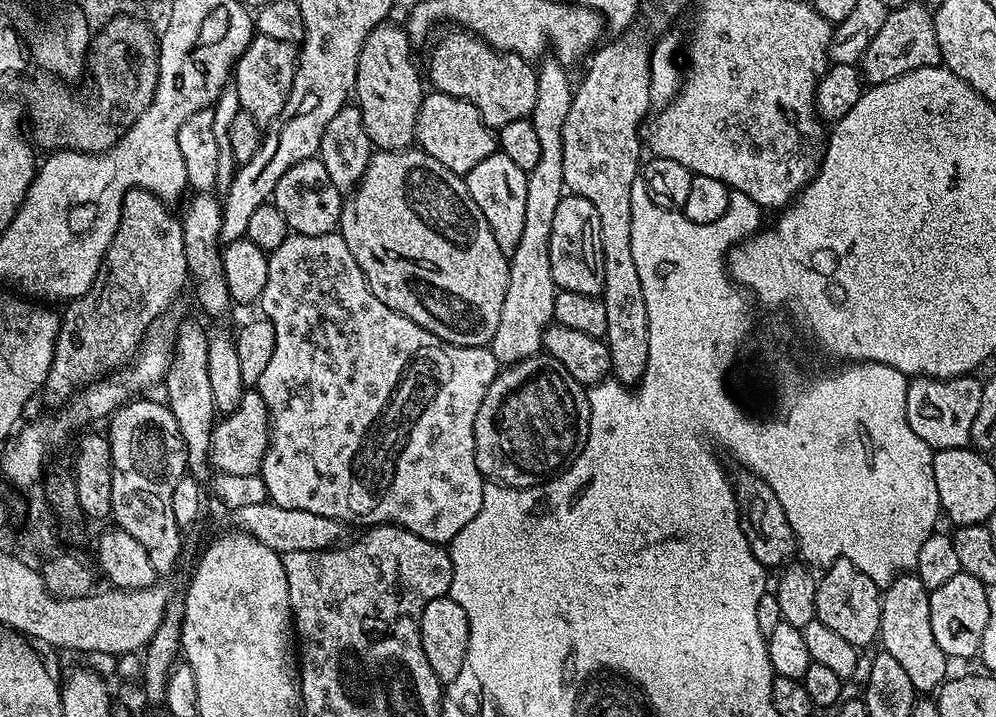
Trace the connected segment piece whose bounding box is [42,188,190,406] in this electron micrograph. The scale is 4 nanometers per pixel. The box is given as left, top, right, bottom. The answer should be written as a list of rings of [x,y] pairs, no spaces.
[[[134,188],[131,189],[122,198],[121,206],[121,221],[118,222],[117,232],[114,234],[113,241],[110,242],[109,248],[105,252],[104,261],[102,261],[97,276],[93,280],[93,284],[88,290],[76,300],[71,301],[65,307],[65,312],[60,316],[60,329],[58,330],[58,338],[54,346],[54,362],[50,362],[50,374],[46,374],[46,382],[42,389],[42,397],[48,404],[60,404],[64,406],[71,401],[72,397],[76,395],[81,386],[87,386],[101,378],[107,377],[109,374],[129,365],[132,363],[136,352],[140,348],[140,344],[144,340],[144,335],[150,330],[150,326],[155,320],[161,319],[165,315],[164,312],[171,304],[172,299],[179,294],[184,288],[184,283],[187,285],[190,280],[190,273],[186,266],[186,246],[182,242],[182,223],[171,212],[172,208],[167,203],[160,200],[148,189]]]

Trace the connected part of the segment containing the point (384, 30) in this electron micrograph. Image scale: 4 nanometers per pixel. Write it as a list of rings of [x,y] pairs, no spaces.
[[[385,22],[368,35],[358,58],[354,96],[366,126],[366,134],[377,149],[385,152],[413,147],[418,110],[426,95],[421,69],[420,72],[416,69],[408,47],[407,31],[403,27],[395,28],[392,22]]]

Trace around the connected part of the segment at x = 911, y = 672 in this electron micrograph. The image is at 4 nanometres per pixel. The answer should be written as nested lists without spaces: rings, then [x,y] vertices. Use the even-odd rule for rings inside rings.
[[[900,574],[883,589],[880,602],[879,643],[884,643],[881,644],[883,651],[902,665],[902,670],[920,694],[935,693],[949,675],[950,664],[950,657],[944,653],[942,646],[938,646],[938,642],[934,642],[934,630],[930,630],[929,591],[915,574]]]

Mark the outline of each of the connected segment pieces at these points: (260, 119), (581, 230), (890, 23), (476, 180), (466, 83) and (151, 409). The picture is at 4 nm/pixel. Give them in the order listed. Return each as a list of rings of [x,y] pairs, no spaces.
[[[261,34],[254,35],[248,48],[235,63],[234,83],[241,112],[250,114],[250,118],[254,118],[261,126],[271,124],[282,106],[286,106],[294,82],[297,59],[298,48],[295,43],[275,41]]]
[[[566,194],[558,202],[554,226],[550,230],[550,270],[557,289],[600,296],[604,290],[604,259],[598,210],[586,198]]]
[[[905,2],[900,8],[891,9],[882,22],[882,30],[874,34],[870,46],[862,54],[861,77],[869,85],[885,84],[915,68],[935,68],[941,63],[938,36],[934,34],[932,12],[920,4]]]
[[[497,150],[490,154],[490,158],[482,158],[482,162],[474,166],[474,170],[467,172],[466,179],[470,198],[478,202],[478,210],[482,210],[494,234],[494,242],[498,242],[504,256],[512,257],[518,241],[522,239],[522,225],[526,222],[527,172],[510,162],[510,158],[506,158],[504,152]]]
[[[452,31],[456,32],[446,33],[428,56],[427,83],[432,83],[431,87],[437,92],[470,102],[486,126],[493,130],[506,126],[506,122],[531,117],[537,94],[536,68],[523,56],[491,48],[485,40],[470,31]]]
[[[148,398],[129,400],[127,404],[112,413],[106,424],[114,482],[111,519],[115,527],[130,534],[130,538],[138,538],[138,542],[142,542],[146,554],[150,554],[150,566],[154,566],[157,574],[164,574],[180,564],[182,528],[175,521],[172,505],[174,488],[186,472],[187,452],[174,414],[168,409],[167,403],[159,400],[159,404],[156,400],[144,399]]]

